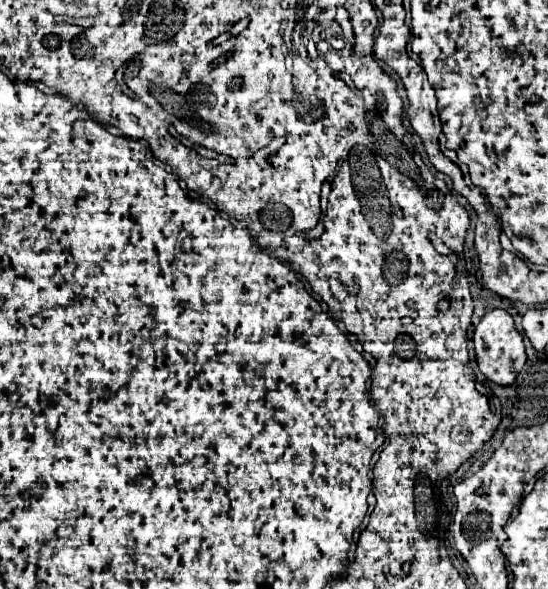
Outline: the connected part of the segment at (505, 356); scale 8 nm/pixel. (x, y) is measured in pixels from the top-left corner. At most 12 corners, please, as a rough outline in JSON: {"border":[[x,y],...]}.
{"border":[[504,309],[474,331],[480,371],[512,385],[526,363],[524,339]]}

